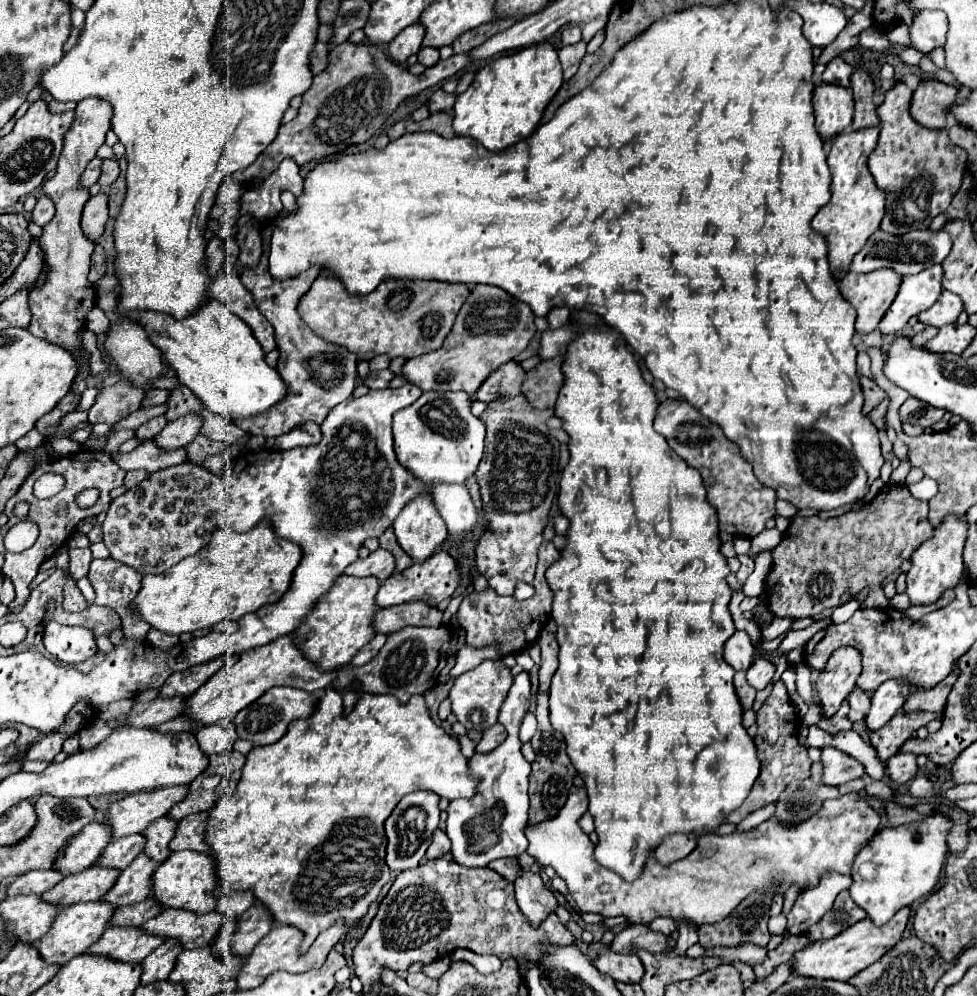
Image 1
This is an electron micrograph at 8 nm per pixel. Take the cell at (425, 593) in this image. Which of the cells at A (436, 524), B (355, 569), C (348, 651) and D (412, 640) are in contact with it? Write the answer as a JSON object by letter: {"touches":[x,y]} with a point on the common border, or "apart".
{"A":{"touches":[426,558]},"B":{"touches":[388,577]},"C":{"touches":[376,596]},"D":"apart"}

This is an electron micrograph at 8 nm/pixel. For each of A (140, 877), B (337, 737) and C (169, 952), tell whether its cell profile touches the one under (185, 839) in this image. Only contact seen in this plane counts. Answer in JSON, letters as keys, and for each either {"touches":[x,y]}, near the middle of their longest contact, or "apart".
{"A":"apart","B":{"touches":[204,835]},"C":"apart"}

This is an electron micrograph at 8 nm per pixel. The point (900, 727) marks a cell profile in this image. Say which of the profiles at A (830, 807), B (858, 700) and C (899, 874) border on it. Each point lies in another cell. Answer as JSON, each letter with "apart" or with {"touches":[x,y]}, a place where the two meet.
{"A":"apart","B":"apart","C":"apart"}

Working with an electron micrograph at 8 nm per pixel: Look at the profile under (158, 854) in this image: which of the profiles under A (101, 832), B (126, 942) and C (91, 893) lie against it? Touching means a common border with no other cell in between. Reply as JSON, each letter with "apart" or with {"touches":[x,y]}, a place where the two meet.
{"A":"apart","B":"apart","C":"apart"}

